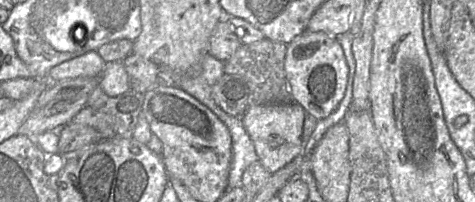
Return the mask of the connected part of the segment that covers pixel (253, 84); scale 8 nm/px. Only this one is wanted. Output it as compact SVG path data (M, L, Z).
M264 38L244 44L224 62L225 74L211 87L211 95L216 104L228 115L243 118L253 105L284 104L293 102L287 81L284 60L287 44Z

